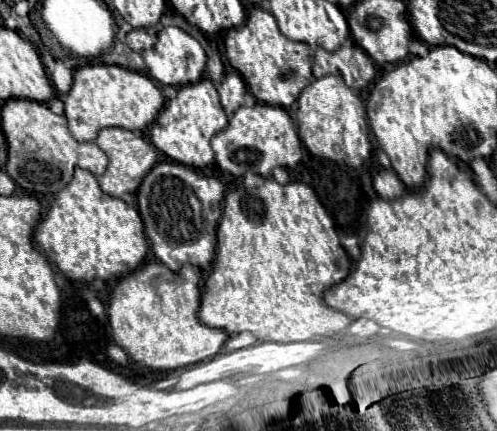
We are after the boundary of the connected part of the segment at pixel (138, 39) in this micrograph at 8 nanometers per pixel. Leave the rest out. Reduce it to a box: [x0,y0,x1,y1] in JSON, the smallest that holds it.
[125,30,155,52]

